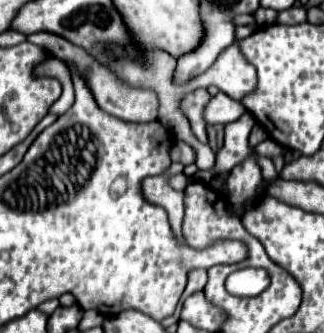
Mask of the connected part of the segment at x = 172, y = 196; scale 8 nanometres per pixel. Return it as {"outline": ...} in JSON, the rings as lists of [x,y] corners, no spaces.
{"outline":[[[173,163],[165,175],[157,175],[157,177],[148,177],[143,181],[143,193],[145,199],[151,203],[161,205],[167,213],[169,213],[169,221],[175,233],[175,239],[185,243],[183,235],[181,235],[181,223],[183,223],[183,191],[175,191],[169,185],[169,177],[177,175],[183,171],[181,163]]]}

